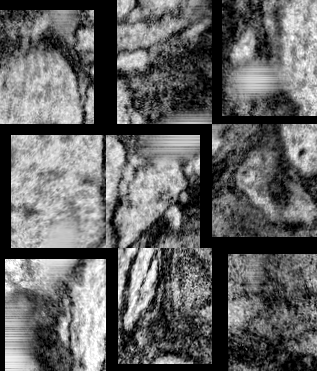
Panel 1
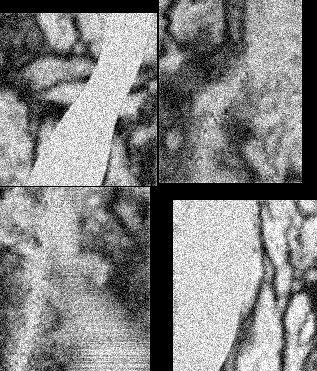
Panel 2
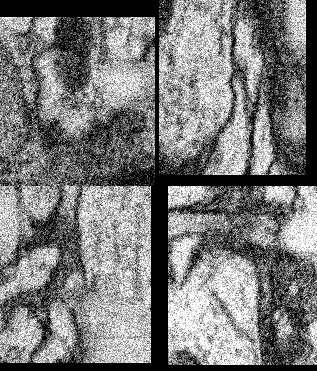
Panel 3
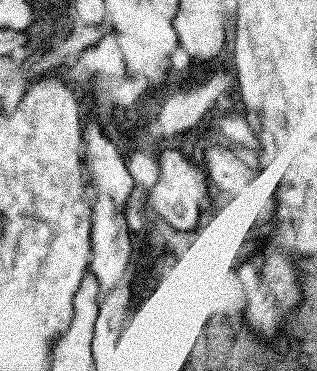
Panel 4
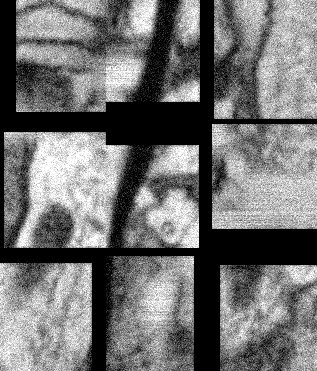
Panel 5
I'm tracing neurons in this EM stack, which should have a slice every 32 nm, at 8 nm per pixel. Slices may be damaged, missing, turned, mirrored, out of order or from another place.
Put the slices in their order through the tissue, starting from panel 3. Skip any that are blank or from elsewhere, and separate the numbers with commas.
3, 5, 4, 2, 1

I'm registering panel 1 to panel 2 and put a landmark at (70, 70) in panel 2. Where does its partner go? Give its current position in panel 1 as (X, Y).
(127, 39)

